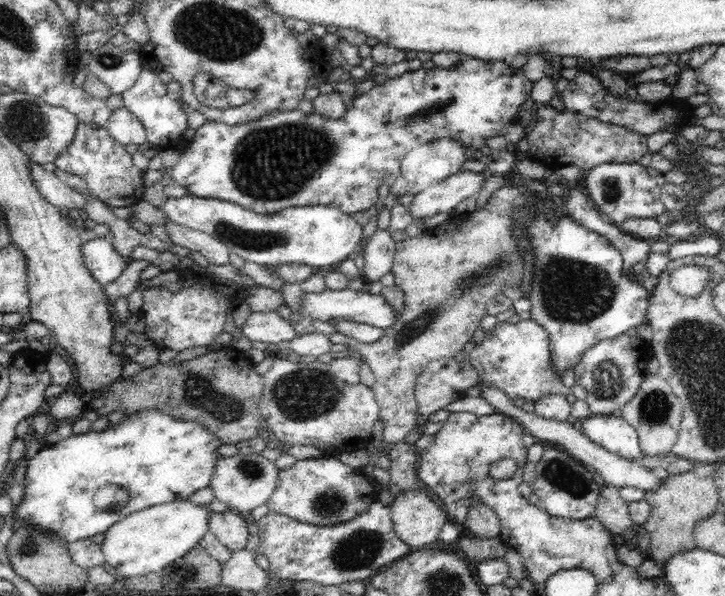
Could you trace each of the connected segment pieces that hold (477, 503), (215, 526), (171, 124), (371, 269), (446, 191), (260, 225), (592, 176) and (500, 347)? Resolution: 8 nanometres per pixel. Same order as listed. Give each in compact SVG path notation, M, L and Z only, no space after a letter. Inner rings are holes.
M471 497L471 507L464 522L468 532L474 537L494 538L500 536L499 518L490 505L484 504L478 497Z
M234 511L210 512L209 530L232 552L246 548L246 542L250 536L248 525L248 521Z
M142 67L134 86L122 93L124 107L128 108L134 117L142 122L148 143L156 148L170 147L183 152L190 146L190 141L183 137L184 131L189 128L190 116L183 112L180 103L170 94L166 85L160 79L158 68Z
M377 229L368 239L363 252L365 265L362 274L367 282L380 281L382 276L391 272L396 254L396 243L392 239L390 229Z
M460 170L415 194L409 206L410 214L416 220L425 220L430 216L450 213L462 200L477 195L487 176L486 172Z
M188 194L180 198L168 197L163 212L176 224L214 236L228 247L230 254L238 254L248 263L262 265L330 266L348 259L363 238L363 226L351 215L332 206L306 205L283 208L282 212L270 214L255 213L225 200Z
M604 161L586 171L586 188L590 192L590 198L615 225L622 224L630 218L656 219L668 211L660 201L660 188L665 183L664 175L652 166L646 167L638 162Z
M522 316L522 322L518 324L498 322L494 330L490 330L486 338L467 356L470 364L479 374L480 384L490 384L504 390L511 400L522 397L526 401L535 402L547 393L565 395L571 393L554 369L550 353L550 335L527 316Z

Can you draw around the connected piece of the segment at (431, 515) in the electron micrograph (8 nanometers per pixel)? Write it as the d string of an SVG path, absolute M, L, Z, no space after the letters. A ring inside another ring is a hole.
M420 488L402 491L389 506L396 535L416 551L433 547L448 514Z

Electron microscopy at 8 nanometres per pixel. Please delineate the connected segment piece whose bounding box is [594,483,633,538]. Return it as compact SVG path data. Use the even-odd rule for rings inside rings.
M606 483L606 486L602 486L602 494L598 498L594 516L606 530L620 538L633 523L628 512L628 504L629 502L620 496L618 488Z

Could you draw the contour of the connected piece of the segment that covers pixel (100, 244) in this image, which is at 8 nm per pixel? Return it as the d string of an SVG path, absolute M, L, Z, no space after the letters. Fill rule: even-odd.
M97 237L82 245L83 260L98 283L114 282L125 270L124 257L114 249L110 238Z

